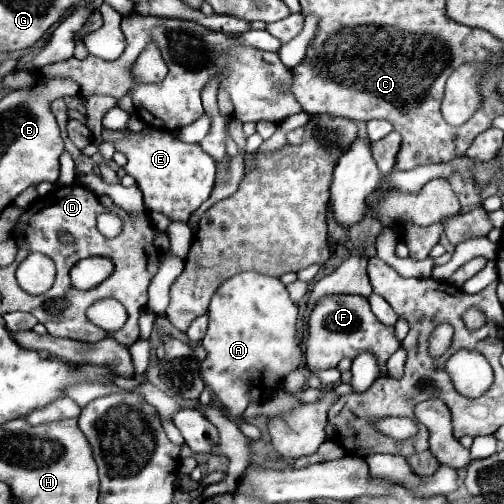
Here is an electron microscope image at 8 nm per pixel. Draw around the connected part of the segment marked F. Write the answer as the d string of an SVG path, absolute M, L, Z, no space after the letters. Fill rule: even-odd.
M330 294L322 296L314 310L312 320L308 324L308 342L306 342L306 366L312 370L324 370L324 368L336 368L342 358L356 358L360 352L374 354L378 358L380 372L386 374L386 360L400 348L400 342L394 338L394 328L386 328L378 322L378 318L372 314L368 298L352 294Z

